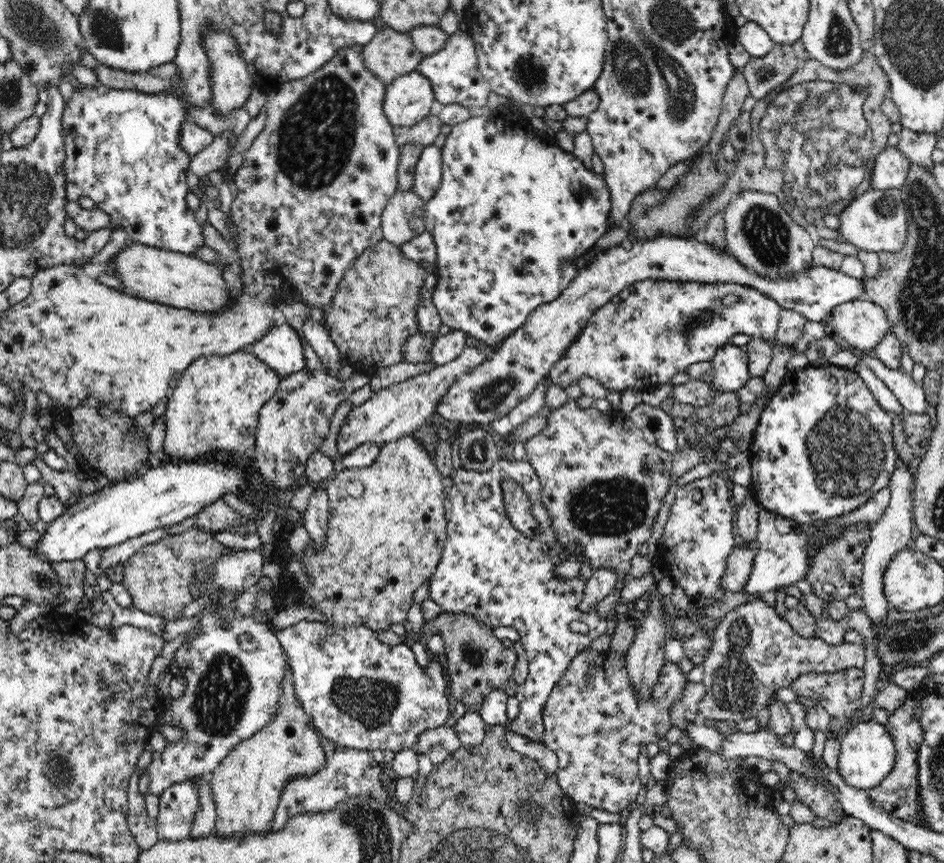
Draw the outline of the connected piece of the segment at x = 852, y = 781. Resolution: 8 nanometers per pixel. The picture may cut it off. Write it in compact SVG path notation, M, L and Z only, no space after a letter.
M867 716L858 717L853 727L841 736L842 750L838 758L838 774L850 786L866 791L878 788L896 768L896 745L889 730Z

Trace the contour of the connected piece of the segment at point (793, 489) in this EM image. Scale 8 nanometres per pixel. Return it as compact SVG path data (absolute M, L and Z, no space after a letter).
M826 364L818 368L806 366L804 369L794 370L788 381L780 385L780 388L771 396L771 400L763 407L747 455L750 458L750 469L752 469L749 492L760 507L775 515L792 519L798 525L841 517L856 510L870 500L876 492L888 486L890 475L894 472L894 462L896 462L896 451L892 443L892 415L882 410L856 370L834 364Z

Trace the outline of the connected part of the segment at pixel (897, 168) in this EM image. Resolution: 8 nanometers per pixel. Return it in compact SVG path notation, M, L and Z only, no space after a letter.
M888 145L876 156L872 174L872 189L899 189L908 178L911 164L910 159L897 146Z

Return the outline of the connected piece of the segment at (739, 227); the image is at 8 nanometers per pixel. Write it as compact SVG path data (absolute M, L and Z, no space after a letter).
M742 191L722 210L722 217L726 249L752 272L772 279L788 279L813 266L815 242L804 227L788 216L776 195Z

